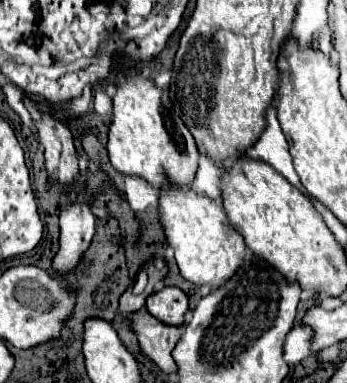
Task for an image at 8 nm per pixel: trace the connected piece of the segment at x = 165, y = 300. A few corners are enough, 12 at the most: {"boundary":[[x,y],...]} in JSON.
{"boundary":[[162,288],[146,300],[146,310],[164,324],[182,326],[188,296]]}

